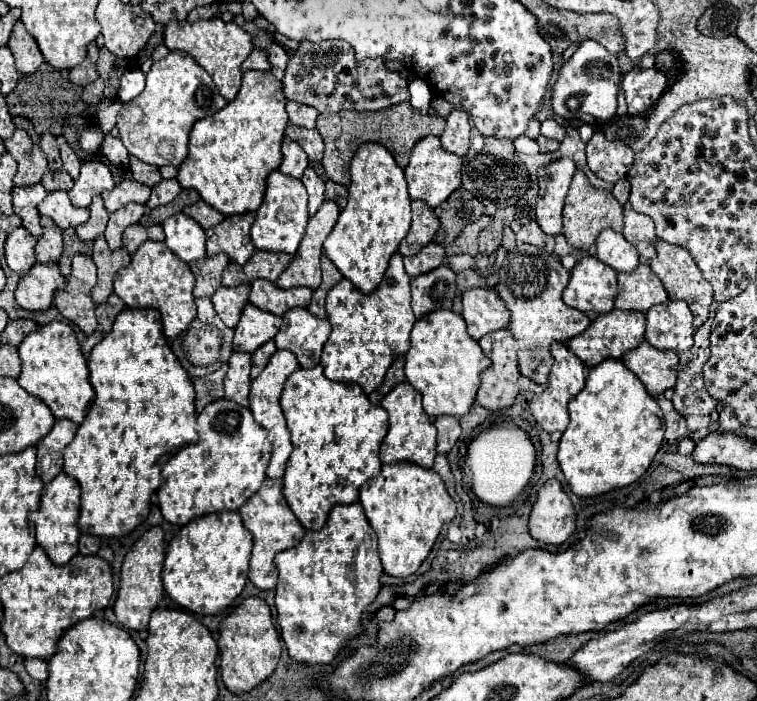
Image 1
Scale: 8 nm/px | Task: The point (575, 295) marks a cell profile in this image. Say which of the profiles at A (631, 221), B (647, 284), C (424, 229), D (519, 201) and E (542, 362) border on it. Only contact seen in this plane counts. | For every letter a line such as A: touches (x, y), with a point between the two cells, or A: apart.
A: apart
B: touches (617, 291)
C: apart
D: apart
E: touches (565, 302)

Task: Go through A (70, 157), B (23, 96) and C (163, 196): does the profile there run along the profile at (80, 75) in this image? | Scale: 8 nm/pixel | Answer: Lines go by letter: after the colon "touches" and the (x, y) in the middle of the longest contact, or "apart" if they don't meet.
A: apart
B: touches (71, 81)
C: apart

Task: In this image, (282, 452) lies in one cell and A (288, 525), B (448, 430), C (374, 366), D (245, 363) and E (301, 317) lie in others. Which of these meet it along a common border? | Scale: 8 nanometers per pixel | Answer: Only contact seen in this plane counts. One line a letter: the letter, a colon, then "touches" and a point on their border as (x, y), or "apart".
A: touches (274, 478)
B: apart
C: apart
D: touches (249, 392)
E: touches (293, 354)

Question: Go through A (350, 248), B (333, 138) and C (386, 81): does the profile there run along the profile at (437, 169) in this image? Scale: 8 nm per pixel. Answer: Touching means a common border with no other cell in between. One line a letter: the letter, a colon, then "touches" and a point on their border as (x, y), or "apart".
A: touches (407, 184)
B: touches (416, 144)
C: apart

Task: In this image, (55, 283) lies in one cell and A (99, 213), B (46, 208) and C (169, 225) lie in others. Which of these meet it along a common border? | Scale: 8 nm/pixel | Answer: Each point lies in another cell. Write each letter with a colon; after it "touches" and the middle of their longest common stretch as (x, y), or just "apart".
A: apart
B: apart
C: apart

